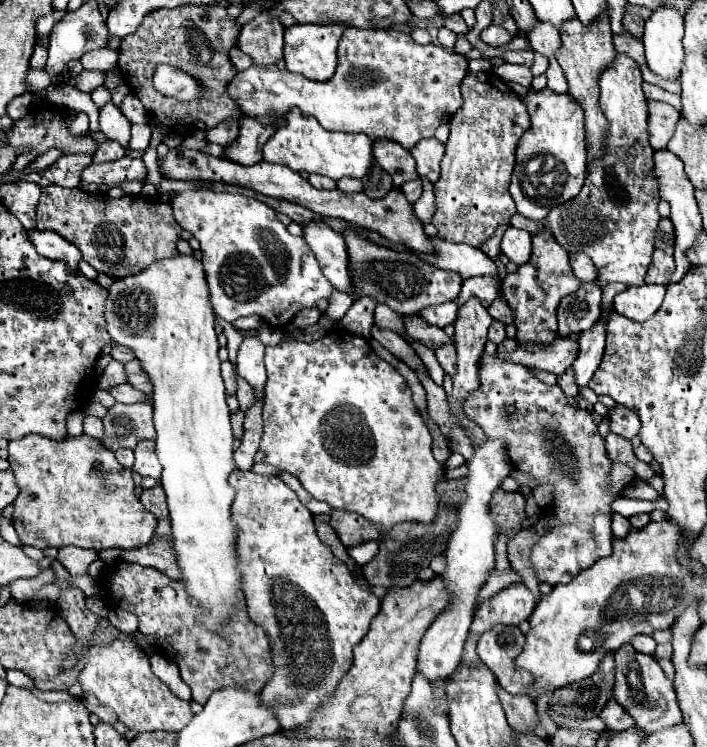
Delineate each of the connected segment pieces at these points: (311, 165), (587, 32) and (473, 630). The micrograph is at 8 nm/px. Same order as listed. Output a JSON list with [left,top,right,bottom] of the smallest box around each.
[[264,108,372,180],[556,12,616,162],[462,584,534,666]]

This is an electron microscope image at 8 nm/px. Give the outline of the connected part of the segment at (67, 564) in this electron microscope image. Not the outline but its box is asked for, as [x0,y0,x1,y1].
[58,546,98,576]

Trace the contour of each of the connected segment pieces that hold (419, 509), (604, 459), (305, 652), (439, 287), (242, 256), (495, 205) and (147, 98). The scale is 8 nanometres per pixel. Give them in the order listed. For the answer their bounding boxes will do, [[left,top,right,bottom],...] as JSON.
[[260,328,440,534],[464,354,616,586],[228,470,380,730],[344,230,462,314],[172,190,334,328],[432,70,530,248],[118,4,240,136]]

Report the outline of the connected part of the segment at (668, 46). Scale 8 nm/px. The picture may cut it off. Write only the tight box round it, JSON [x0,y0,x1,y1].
[644,4,684,80]

